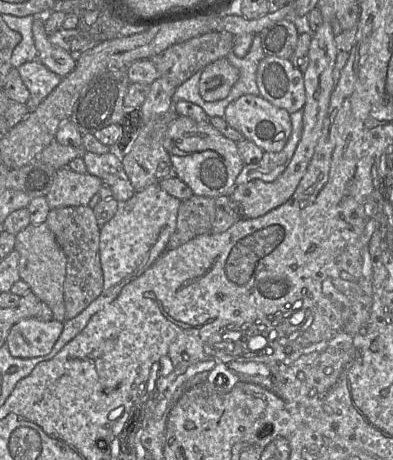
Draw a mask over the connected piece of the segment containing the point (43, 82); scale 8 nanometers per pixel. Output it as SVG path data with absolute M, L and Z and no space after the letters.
M38 59L26 62L17 69L23 83L30 92L30 104L32 107L39 105L63 79L49 70Z

